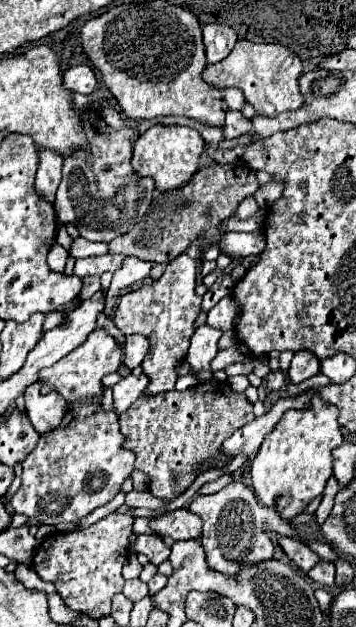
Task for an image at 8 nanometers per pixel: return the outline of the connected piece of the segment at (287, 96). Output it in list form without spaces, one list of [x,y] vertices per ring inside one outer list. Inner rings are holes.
[[[239,38],[229,56],[217,64],[207,64],[201,76],[213,86],[235,86],[243,90],[245,100],[255,106],[257,114],[268,118],[295,110],[303,104],[303,96],[297,86],[301,76],[301,60],[281,44],[259,44],[247,38]]]

